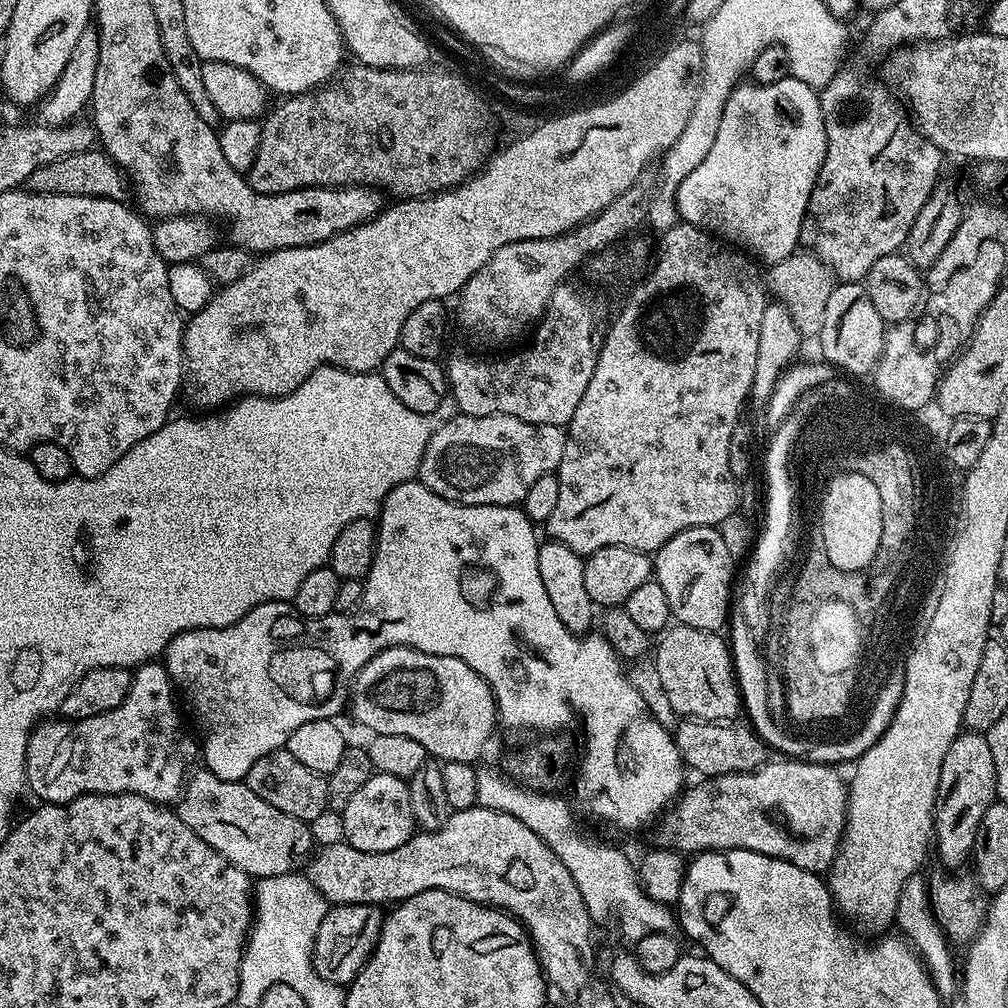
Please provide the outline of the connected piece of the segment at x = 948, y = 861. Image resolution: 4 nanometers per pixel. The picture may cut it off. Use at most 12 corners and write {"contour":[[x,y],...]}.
{"contour":[[961,731],[938,774],[934,852],[971,857],[996,799],[987,735]]}

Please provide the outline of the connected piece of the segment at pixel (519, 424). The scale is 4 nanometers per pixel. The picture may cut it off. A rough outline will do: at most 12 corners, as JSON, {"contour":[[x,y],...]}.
{"contour":[[444,420],[418,479],[456,504],[516,506],[562,462],[564,428]]}

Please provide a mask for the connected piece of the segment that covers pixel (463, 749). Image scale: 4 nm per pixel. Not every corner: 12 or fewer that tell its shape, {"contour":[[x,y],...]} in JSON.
{"contour":[[382,650],[350,712],[369,733],[476,764],[496,695],[466,662]]}

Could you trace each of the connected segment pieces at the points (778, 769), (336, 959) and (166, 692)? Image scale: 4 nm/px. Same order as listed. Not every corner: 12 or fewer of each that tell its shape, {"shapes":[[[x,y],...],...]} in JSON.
{"shapes":[[[776,758],[685,787],[655,821],[681,854],[754,850],[827,873],[835,767]],[[337,904],[318,926],[312,965],[351,984],[384,925],[378,904]],[[135,669],[116,709],[45,718],[27,787],[69,804],[133,792],[181,799],[174,685]]]}

